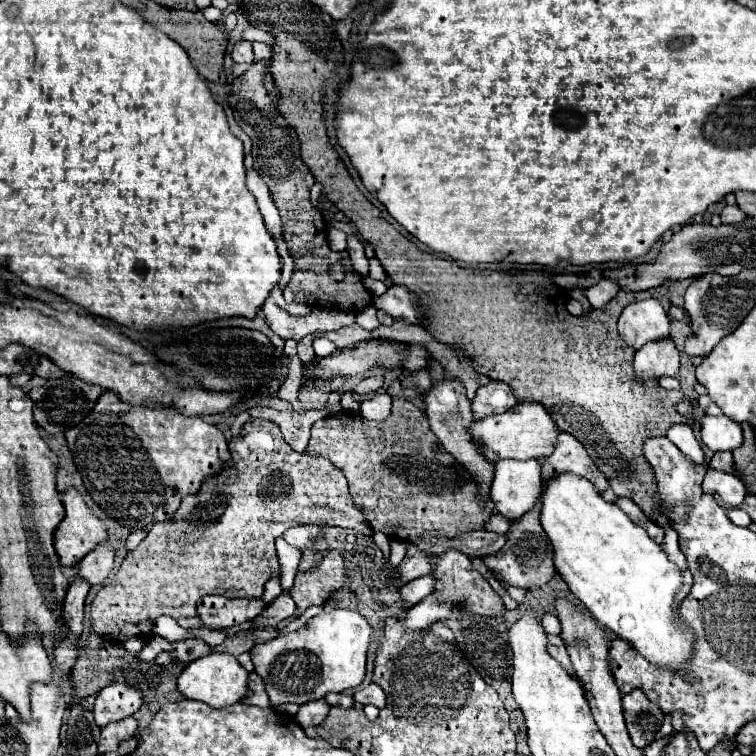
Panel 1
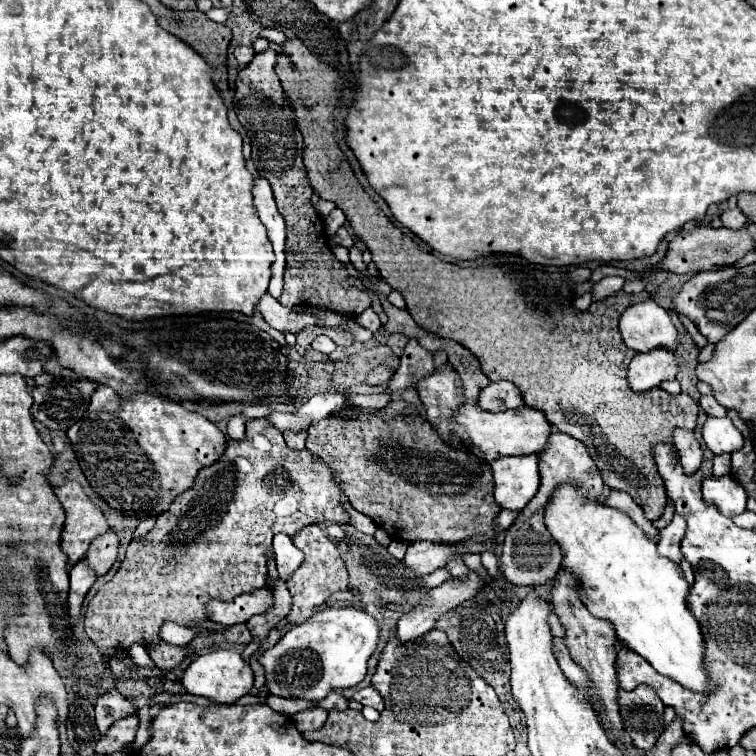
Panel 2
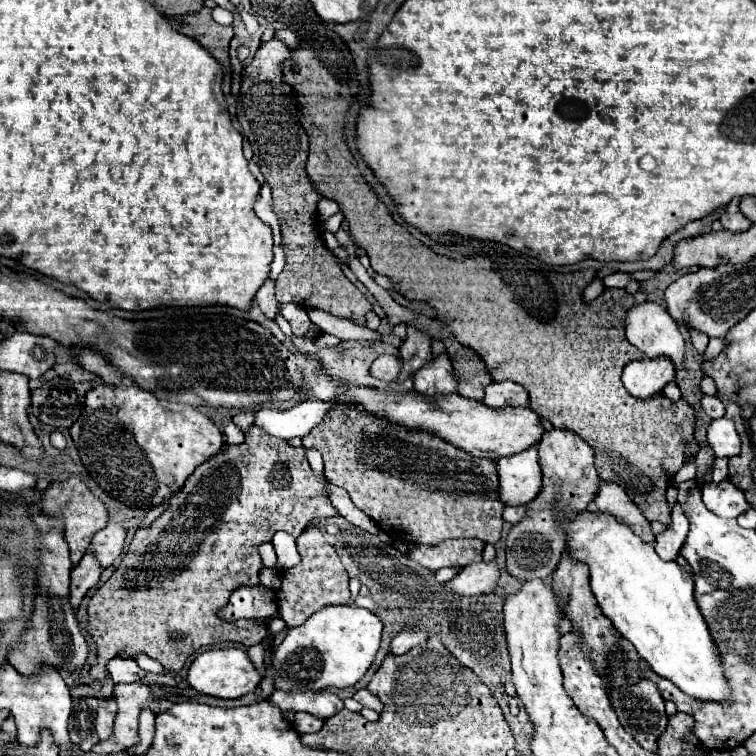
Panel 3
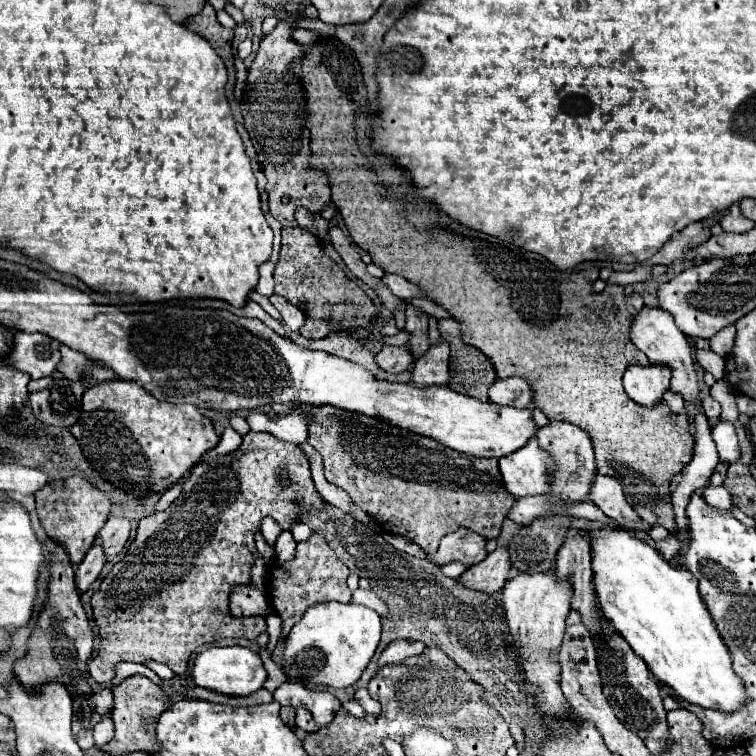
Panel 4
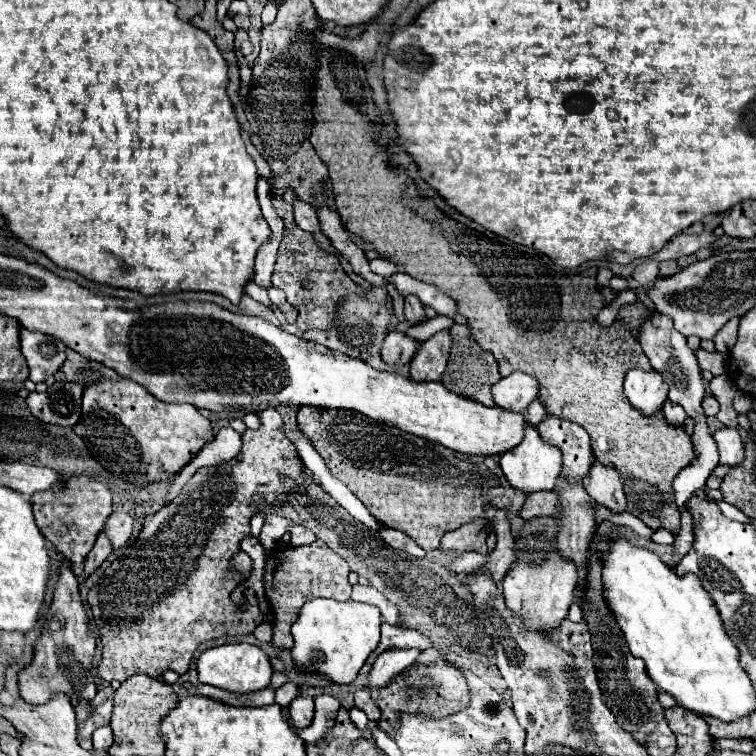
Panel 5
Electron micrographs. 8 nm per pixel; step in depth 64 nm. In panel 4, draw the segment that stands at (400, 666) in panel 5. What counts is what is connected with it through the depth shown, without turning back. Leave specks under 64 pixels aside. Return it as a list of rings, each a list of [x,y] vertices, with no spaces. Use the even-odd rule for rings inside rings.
[[[406,638],[394,640],[394,642],[390,642],[388,648],[384,650],[378,668],[384,668],[386,664],[398,664],[398,662],[402,662],[404,658],[414,656],[414,654],[422,654],[424,648],[426,648],[424,640],[406,640]]]

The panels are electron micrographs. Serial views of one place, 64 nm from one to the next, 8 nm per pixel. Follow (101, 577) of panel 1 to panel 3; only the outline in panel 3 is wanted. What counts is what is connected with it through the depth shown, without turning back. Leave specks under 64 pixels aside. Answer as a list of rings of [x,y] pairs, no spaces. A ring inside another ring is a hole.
[[[110,522],[104,530],[100,530],[90,544],[90,552],[96,556],[100,568],[108,568],[114,564],[114,560],[120,556],[124,546],[126,530],[114,522]]]

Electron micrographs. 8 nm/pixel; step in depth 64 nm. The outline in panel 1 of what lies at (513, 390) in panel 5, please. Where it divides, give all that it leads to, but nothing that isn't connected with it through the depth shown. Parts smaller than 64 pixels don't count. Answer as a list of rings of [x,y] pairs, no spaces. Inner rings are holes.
[[[490,382],[486,386],[480,386],[480,390],[476,392],[472,400],[472,414],[482,420],[486,416],[510,410],[512,406],[516,406],[516,402],[518,400],[512,396],[512,388],[508,388],[508,384]]]

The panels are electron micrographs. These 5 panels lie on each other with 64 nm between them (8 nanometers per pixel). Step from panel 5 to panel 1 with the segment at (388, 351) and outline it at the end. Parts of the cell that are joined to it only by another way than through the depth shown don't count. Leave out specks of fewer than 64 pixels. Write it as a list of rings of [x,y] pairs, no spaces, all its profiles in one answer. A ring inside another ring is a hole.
[[[370,376],[370,378],[362,380],[362,382],[354,388],[354,392],[358,392],[358,394],[374,394],[380,386],[382,386],[382,376]]]

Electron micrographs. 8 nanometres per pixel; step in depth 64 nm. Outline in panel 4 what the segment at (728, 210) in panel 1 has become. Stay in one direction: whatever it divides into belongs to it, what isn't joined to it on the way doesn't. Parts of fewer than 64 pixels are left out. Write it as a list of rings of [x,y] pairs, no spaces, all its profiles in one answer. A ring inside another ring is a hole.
[[[724,214],[722,220],[720,220],[720,226],[726,230],[726,232],[736,232],[736,234],[744,234],[748,230],[754,228],[754,222],[744,218],[744,216],[732,216],[732,214]]]

